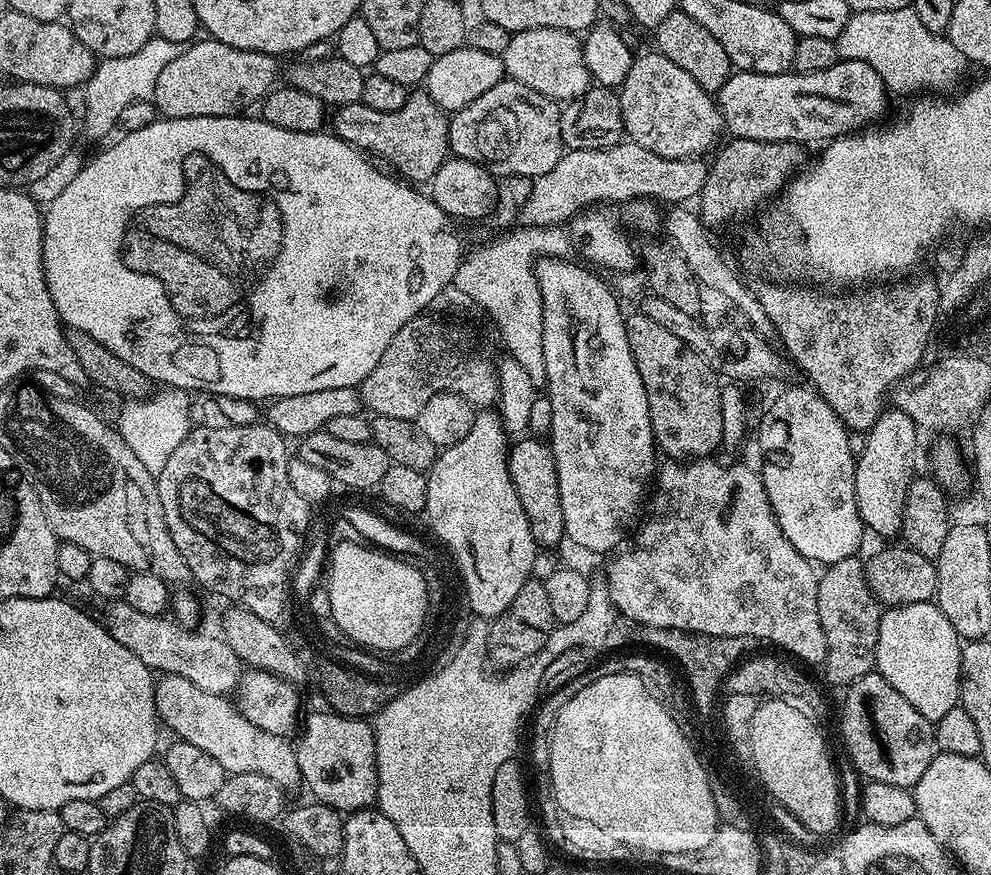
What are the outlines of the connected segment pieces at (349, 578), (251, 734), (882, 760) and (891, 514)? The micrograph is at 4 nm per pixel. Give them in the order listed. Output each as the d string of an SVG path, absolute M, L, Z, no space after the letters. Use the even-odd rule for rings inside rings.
M345 541L343 547L330 552L330 608L334 622L353 645L364 650L372 644L396 648L396 644L412 640L416 628L423 630L420 618L426 617L425 601L430 597L430 587L423 571L407 562L364 542Z
M161 675L155 686L159 723L172 728L173 737L194 742L194 746L199 746L216 761L222 762L225 773L253 772L284 786L301 783L295 747L285 737L258 730L258 726L247 720L227 695L210 694L194 686L190 678L181 676Z
M875 670L847 685L845 692L848 693L840 712L840 732L853 766L868 780L915 789L918 778L926 774L926 766L938 752L933 721L922 718Z
M892 406L881 414L878 422L874 422L874 426L868 429L863 437L863 440L865 439L864 449L861 452L859 449L856 456L854 490L858 502L858 514L869 533L877 532L880 536L894 536L894 538L900 536L902 510L906 506L906 494L918 472L916 469L916 435L918 435L918 429L914 418L910 418L910 414L902 414L902 410Z

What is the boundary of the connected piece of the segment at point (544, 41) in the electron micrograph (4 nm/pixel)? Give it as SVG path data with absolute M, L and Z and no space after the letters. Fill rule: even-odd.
M540 27L513 33L507 40L502 59L509 79L557 102L574 100L588 91L592 79L585 64L583 43L575 33Z

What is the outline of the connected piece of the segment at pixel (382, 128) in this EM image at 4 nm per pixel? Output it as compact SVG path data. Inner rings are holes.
M413 91L402 110L370 110L370 106L362 103L337 108L331 113L330 128L335 136L345 140L353 148L359 148L361 152L373 157L381 156L386 163L393 164L397 168L395 171L405 181L431 181L450 156L449 119L449 113L439 108L427 94Z

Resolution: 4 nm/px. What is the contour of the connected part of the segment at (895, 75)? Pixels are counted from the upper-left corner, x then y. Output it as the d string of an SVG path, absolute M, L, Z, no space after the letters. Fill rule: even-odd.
M911 6L899 8L898 10L874 10L873 12L852 12L849 15L846 26L842 26L842 34L835 39L836 49L840 52L841 60L853 60L854 62L866 62L866 66L874 66L874 70L878 70L878 74L882 78L885 88L889 93L896 92L916 92L912 94L920 94L923 88L948 88L967 68L970 68L970 61L966 58L966 54L962 54L962 50L958 50L958 46L954 46L954 42L950 42L947 35L937 34L926 30L926 26L922 26L922 22L918 19L918 14Z

